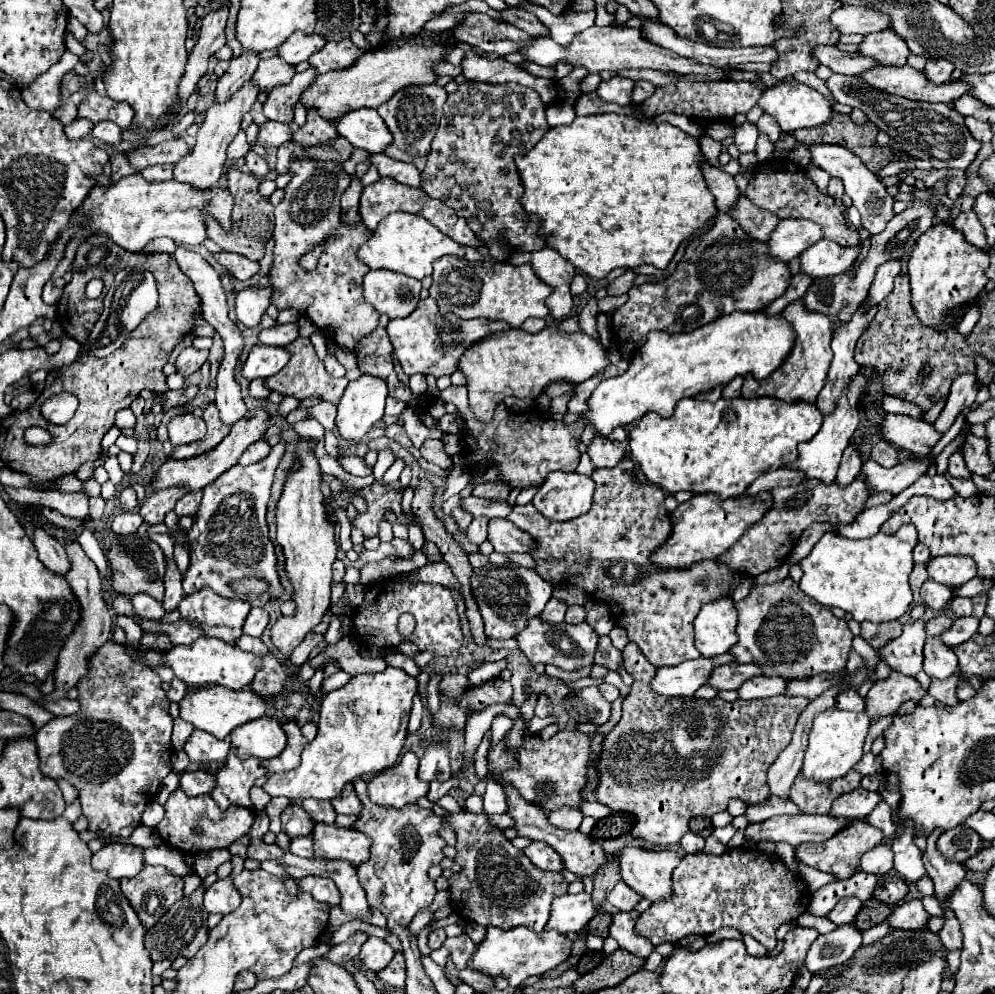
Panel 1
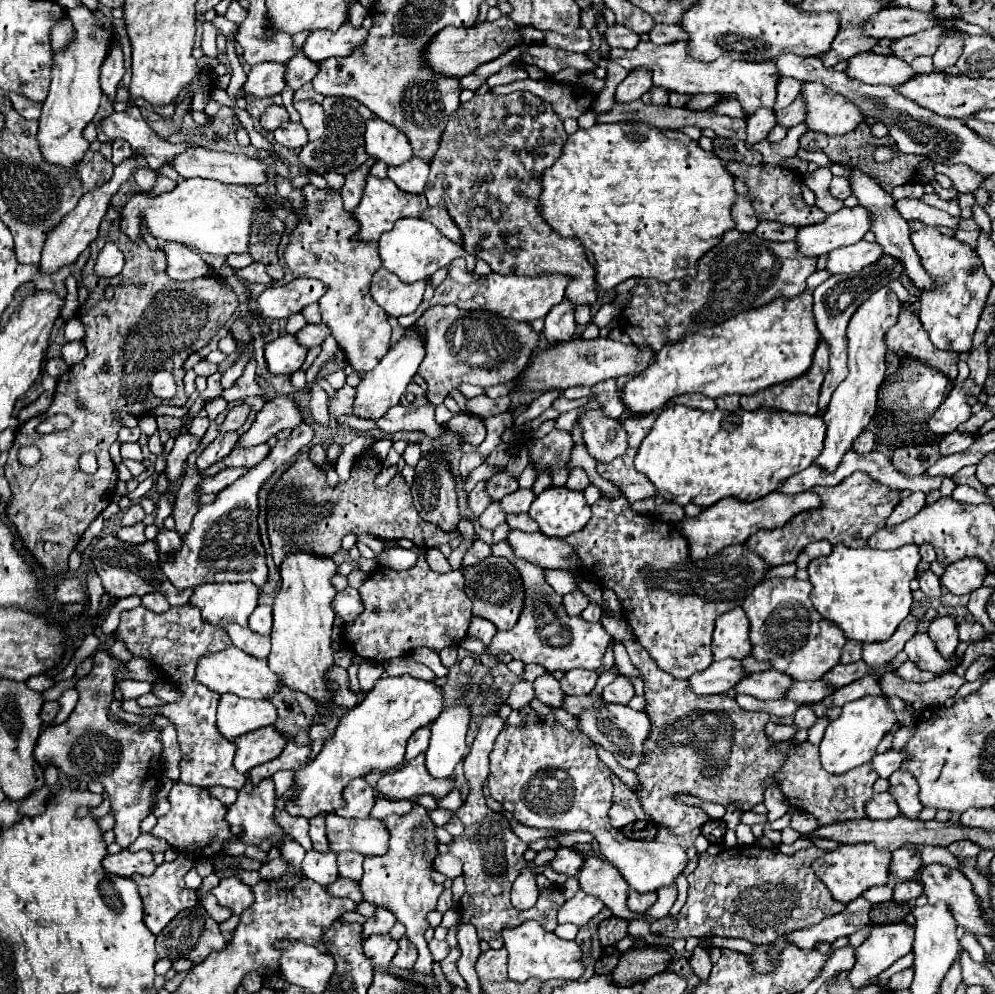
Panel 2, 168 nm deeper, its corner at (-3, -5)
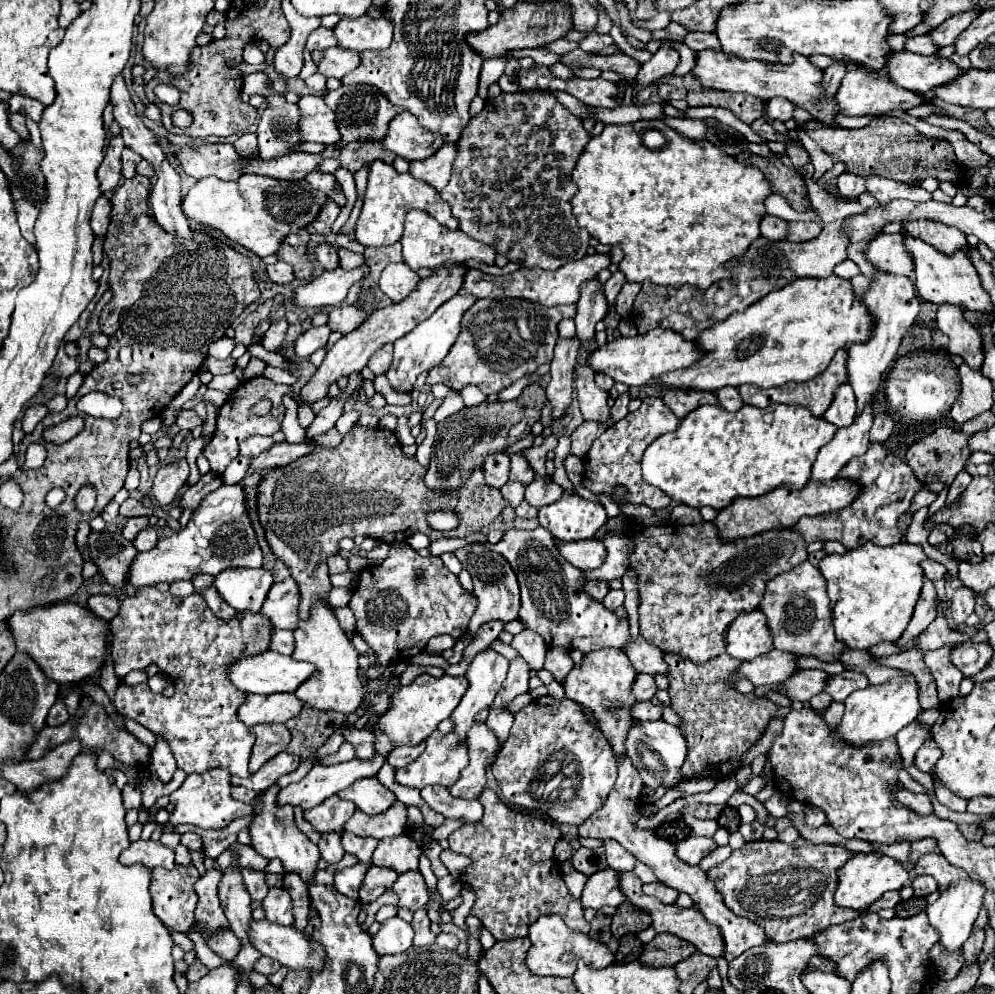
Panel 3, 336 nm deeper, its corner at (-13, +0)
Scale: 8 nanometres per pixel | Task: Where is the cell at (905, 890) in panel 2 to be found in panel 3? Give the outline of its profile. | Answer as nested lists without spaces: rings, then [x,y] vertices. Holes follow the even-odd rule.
[[[922,875],[922,877],[916,877],[916,879],[912,881],[912,889],[914,889],[914,895],[926,897],[926,895],[930,895],[932,891],[938,889],[938,883],[934,881],[934,877]]]

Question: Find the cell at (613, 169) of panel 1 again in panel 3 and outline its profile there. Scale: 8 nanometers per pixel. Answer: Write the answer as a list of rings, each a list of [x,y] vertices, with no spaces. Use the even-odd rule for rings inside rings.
[[[664,121],[604,125],[604,131],[592,137],[578,157],[572,181],[578,185],[578,193],[570,201],[578,227],[588,229],[600,243],[624,251],[618,267],[626,275],[626,281],[652,281],[672,287],[688,283],[700,289],[708,289],[714,281],[730,277],[722,265],[728,259],[742,257],[748,245],[760,235],[758,221],[766,213],[764,199],[772,193],[758,167],[738,163],[734,157],[710,145],[710,141],[694,141],[678,135]],[[652,129],[666,141],[654,149],[644,143],[644,135]]]

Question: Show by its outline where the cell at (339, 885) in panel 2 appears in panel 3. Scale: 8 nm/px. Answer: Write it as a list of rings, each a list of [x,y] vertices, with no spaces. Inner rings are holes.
[[[372,865],[366,871],[366,877],[362,881],[360,901],[374,901],[374,899],[378,899],[384,891],[388,891],[392,887],[392,883],[396,879],[398,879],[398,875],[392,869],[384,869],[384,867]]]

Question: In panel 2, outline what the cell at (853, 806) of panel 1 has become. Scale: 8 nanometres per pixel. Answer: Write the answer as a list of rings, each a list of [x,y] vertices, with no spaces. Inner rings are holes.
[[[888,792],[874,794],[872,802],[868,802],[868,818],[890,820],[890,818],[898,818],[898,816],[902,816],[902,812],[900,812],[894,796]]]

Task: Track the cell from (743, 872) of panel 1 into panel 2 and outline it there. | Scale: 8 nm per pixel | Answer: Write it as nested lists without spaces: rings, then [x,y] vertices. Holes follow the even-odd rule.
[[[756,844],[748,848],[726,848],[716,856],[704,852],[696,870],[688,876],[688,902],[684,904],[678,922],[672,922],[672,918],[666,916],[652,922],[650,928],[668,938],[704,938],[714,934],[764,944],[774,942],[778,936],[792,930],[818,924],[846,908],[846,904],[832,900],[824,882],[812,874],[812,862],[820,858],[820,854],[824,854],[824,850],[816,846],[788,856],[778,852],[778,848],[762,848]]]

